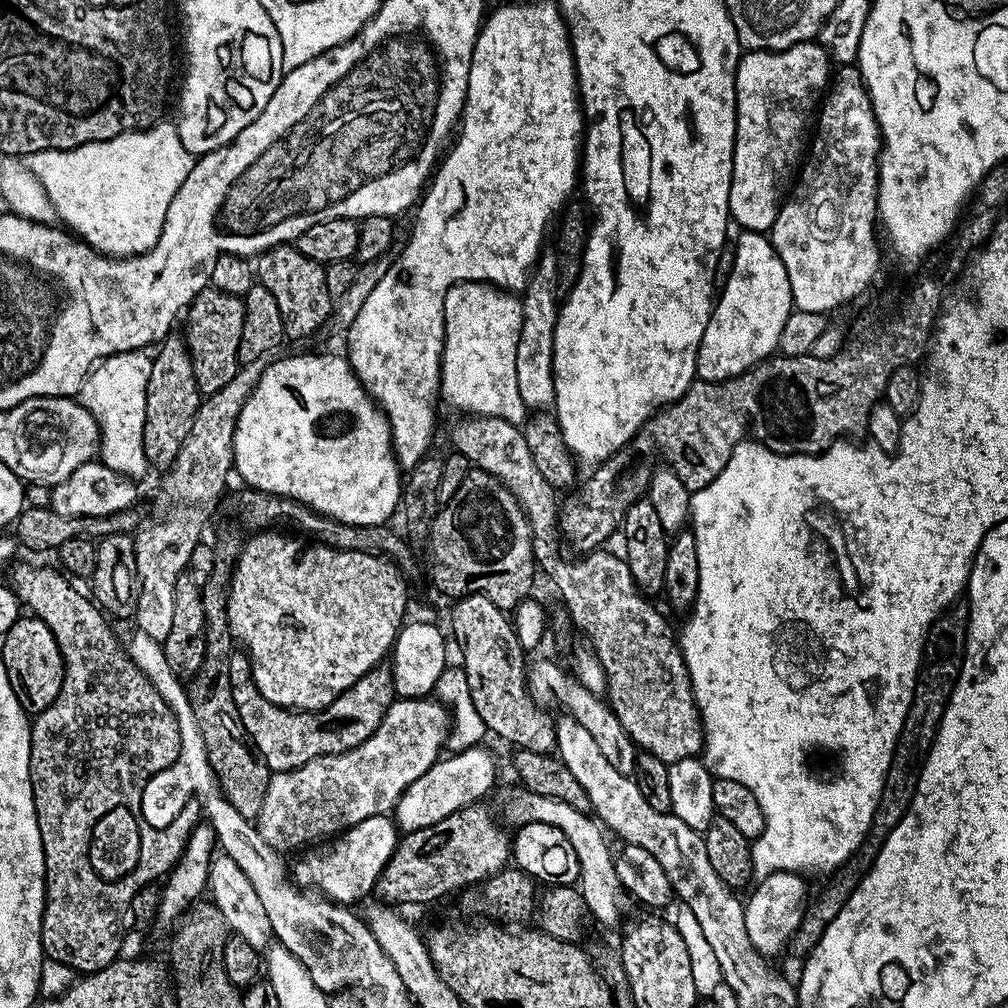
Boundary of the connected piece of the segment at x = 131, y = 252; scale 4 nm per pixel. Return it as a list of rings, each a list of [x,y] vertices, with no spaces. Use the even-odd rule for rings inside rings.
[[[157,122],[151,128],[137,130],[135,132],[124,132],[121,136],[115,136],[109,140],[102,142],[90,142],[83,144],[77,148],[55,148],[54,150],[42,150],[35,152],[29,156],[23,157],[22,163],[30,170],[30,174],[36,176],[40,185],[43,186],[46,194],[50,198],[50,202],[54,206],[57,217],[62,221],[79,239],[84,243],[96,249],[97,252],[109,258],[123,258],[126,256],[140,256],[143,252],[151,252],[165,235],[164,223],[166,222],[166,210],[170,210],[170,202],[174,202],[174,194],[178,194],[178,190],[182,186],[182,182],[188,180],[188,175],[194,163],[193,153],[186,150],[186,146],[182,146],[182,138],[180,137],[180,129],[175,123],[164,124],[165,122]]]

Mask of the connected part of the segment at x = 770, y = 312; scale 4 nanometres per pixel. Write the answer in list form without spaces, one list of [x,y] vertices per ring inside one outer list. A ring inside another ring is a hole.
[[[741,231],[739,235],[740,237],[735,237],[734,240],[736,245],[734,270],[730,270],[730,274],[719,289],[712,317],[698,346],[696,374],[702,380],[729,380],[768,359],[779,349],[786,318],[794,311],[790,278],[786,274],[782,258],[774,250],[771,239],[762,232]]]

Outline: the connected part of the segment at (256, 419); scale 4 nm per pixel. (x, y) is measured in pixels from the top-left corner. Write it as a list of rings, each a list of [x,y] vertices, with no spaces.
[[[343,355],[340,356],[284,356],[281,360],[269,363],[265,367],[262,378],[254,386],[250,398],[242,406],[242,414],[236,419],[234,430],[234,454],[232,455],[235,475],[241,476],[247,487],[257,492],[269,492],[286,498],[294,498],[330,518],[338,518],[347,524],[388,524],[391,516],[397,515],[402,491],[402,469],[396,462],[396,453],[392,450],[392,431],[388,425],[388,417],[378,407],[368,391],[360,384],[360,379],[348,364]]]

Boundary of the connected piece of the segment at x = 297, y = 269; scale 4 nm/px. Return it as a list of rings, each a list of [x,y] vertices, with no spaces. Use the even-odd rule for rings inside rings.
[[[295,243],[278,244],[275,248],[267,248],[255,257],[254,267],[256,279],[274,298],[278,298],[278,310],[282,310],[284,335],[289,341],[304,340],[312,336],[323,324],[332,319],[334,298],[327,289],[325,265],[306,258],[296,248]]]

